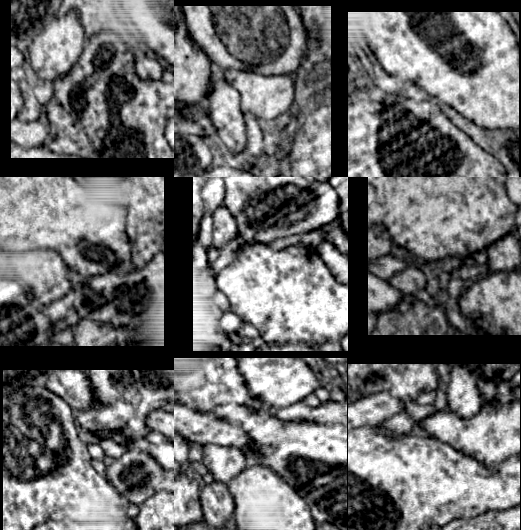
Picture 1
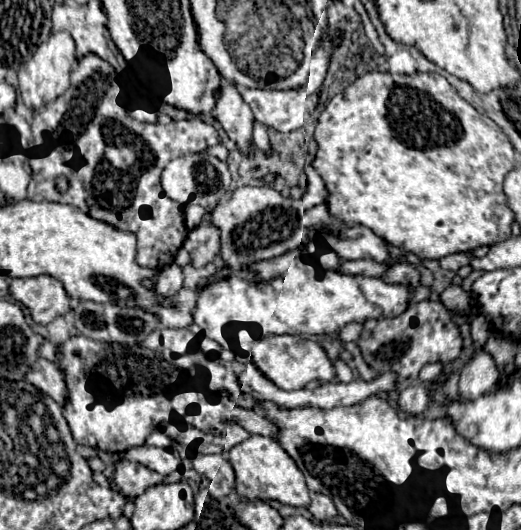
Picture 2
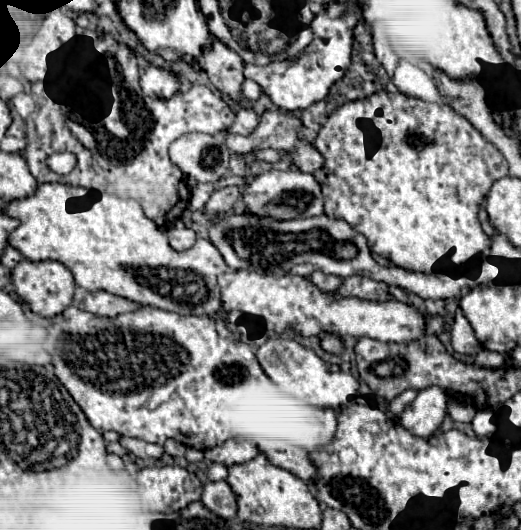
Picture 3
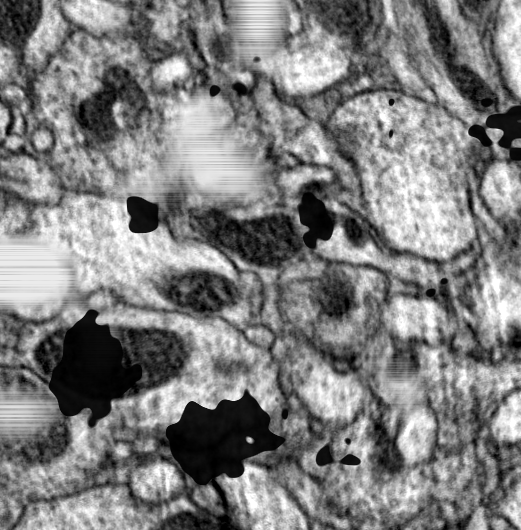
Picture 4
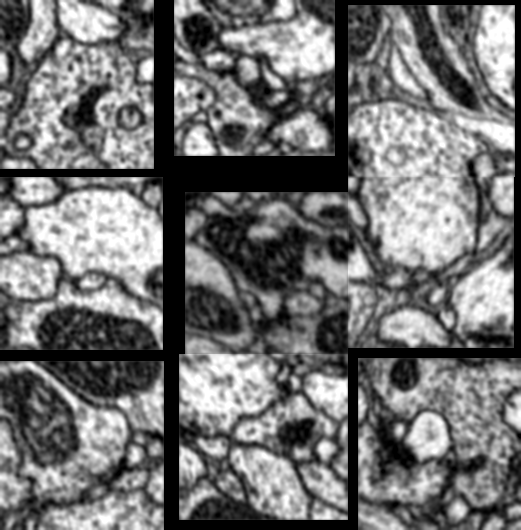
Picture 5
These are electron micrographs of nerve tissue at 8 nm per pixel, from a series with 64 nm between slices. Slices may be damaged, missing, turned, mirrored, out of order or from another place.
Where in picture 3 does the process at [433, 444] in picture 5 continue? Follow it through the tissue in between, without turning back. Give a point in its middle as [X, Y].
[426, 415]

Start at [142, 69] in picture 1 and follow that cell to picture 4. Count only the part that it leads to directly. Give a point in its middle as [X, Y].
[172, 72]

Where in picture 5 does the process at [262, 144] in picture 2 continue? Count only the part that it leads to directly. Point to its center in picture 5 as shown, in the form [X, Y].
[222, 63]

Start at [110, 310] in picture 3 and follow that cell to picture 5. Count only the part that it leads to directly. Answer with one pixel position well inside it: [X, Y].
[91, 282]

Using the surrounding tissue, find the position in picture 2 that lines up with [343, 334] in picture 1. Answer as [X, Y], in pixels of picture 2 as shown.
[334, 326]

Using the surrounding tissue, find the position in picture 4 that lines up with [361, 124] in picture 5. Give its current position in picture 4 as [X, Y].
[361, 111]

